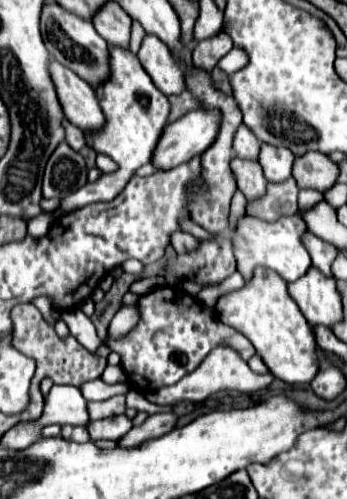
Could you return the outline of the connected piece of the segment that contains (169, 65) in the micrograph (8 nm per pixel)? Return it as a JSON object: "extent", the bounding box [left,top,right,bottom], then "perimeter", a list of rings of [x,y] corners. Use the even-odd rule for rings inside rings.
{"extent":[137,35,183,95],"perimeter":[[[145,35],[137,53],[143,69],[165,95],[179,95],[183,91],[183,73],[175,63],[169,47],[159,37]]]}

